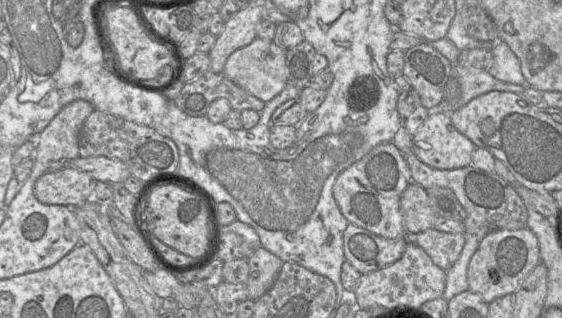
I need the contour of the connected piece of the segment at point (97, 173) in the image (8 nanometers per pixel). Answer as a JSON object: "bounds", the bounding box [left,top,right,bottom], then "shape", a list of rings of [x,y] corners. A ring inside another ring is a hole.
{"bounds":[67,156,130,183],"shape":[[[105,156],[77,157],[67,161],[67,167],[87,173],[96,181],[123,183],[130,175],[129,167],[113,158]]]}

